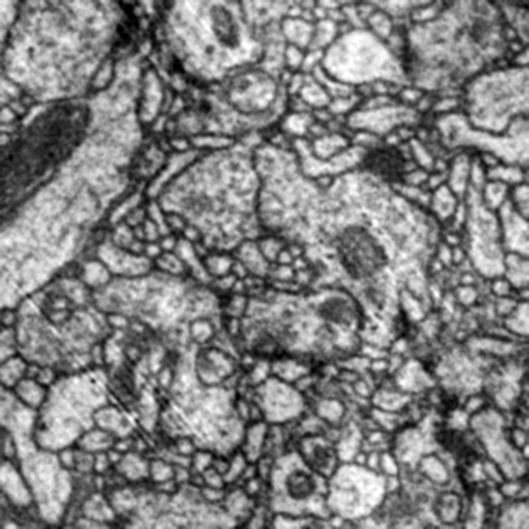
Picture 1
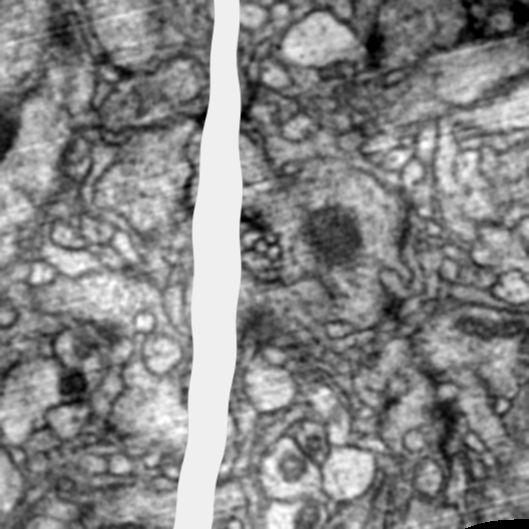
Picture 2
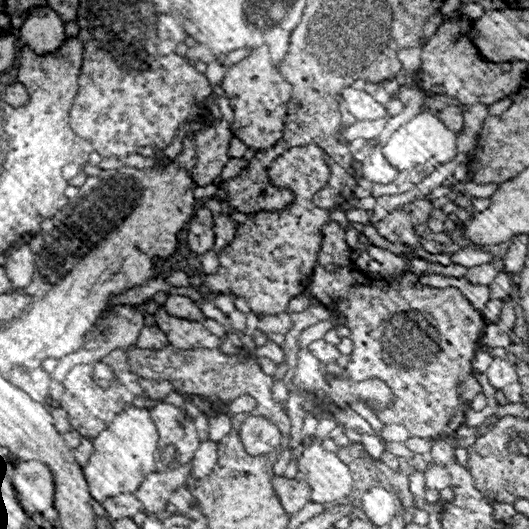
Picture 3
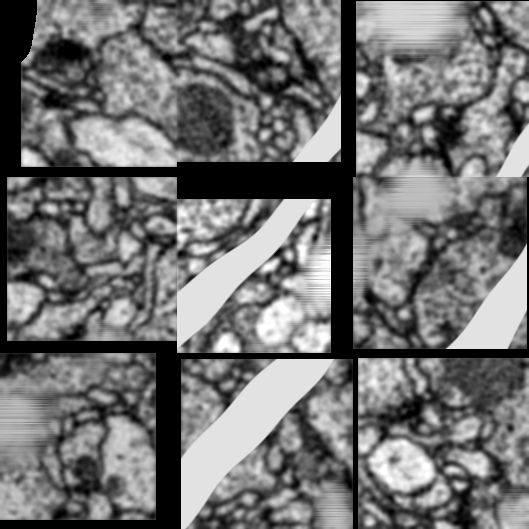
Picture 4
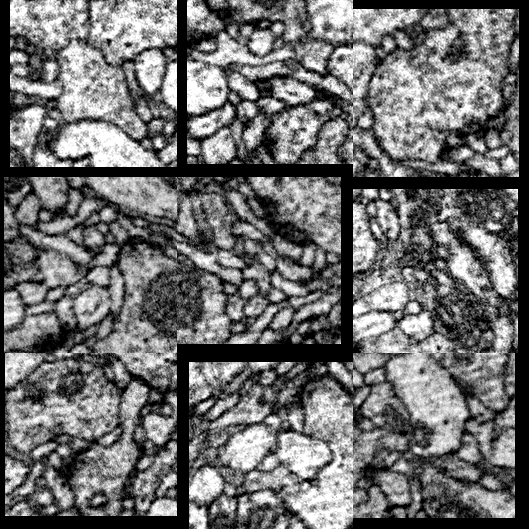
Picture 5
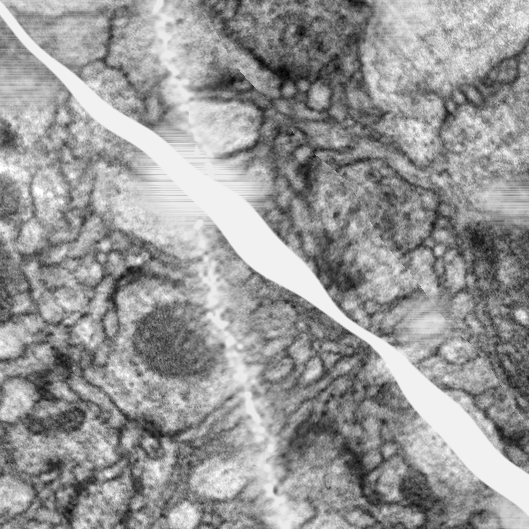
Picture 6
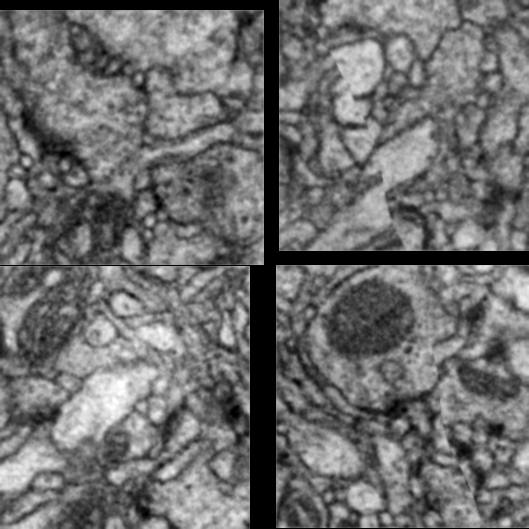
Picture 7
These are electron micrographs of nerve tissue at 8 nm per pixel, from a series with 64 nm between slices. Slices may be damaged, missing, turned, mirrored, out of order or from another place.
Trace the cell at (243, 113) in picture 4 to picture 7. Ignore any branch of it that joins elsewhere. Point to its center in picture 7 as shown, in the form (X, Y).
(387, 313)

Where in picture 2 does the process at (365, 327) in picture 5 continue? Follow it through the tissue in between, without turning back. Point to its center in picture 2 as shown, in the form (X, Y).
(72, 264)

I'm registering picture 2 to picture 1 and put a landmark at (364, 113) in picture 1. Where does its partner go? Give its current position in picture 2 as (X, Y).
(329, 95)

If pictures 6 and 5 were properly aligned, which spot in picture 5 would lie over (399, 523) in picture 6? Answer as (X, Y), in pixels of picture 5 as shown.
(383, 447)

